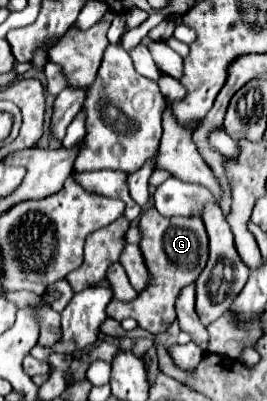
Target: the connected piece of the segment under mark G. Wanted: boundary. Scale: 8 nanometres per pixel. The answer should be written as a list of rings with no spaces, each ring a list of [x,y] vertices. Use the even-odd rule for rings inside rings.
[[[148,208],[140,214],[138,228],[142,234],[140,250],[150,274],[150,282],[146,284],[146,290],[138,292],[138,296],[130,302],[114,298],[106,308],[106,316],[118,322],[124,318],[134,318],[140,328],[156,336],[166,332],[176,320],[174,298],[178,290],[194,282],[204,270],[208,260],[208,236],[200,218],[162,218],[162,214],[158,214],[154,208]]]

